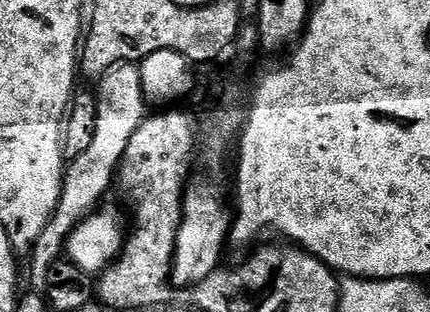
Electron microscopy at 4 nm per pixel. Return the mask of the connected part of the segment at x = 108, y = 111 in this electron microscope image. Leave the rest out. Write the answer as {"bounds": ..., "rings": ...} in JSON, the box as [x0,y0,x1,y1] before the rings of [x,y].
{"bounds":[32,63,148,288],"rings":[[[120,63],[104,73],[99,79],[98,93],[98,128],[94,128],[94,140],[90,148],[82,152],[82,156],[71,159],[64,171],[64,187],[58,208],[46,224],[42,236],[32,244],[32,286],[44,288],[48,285],[48,273],[55,262],[61,261],[66,250],[66,243],[78,223],[100,204],[100,197],[114,186],[118,167],[126,152],[126,144],[130,144],[130,136],[137,131],[138,125],[144,122],[148,105],[143,97],[140,70],[135,63]]]}

